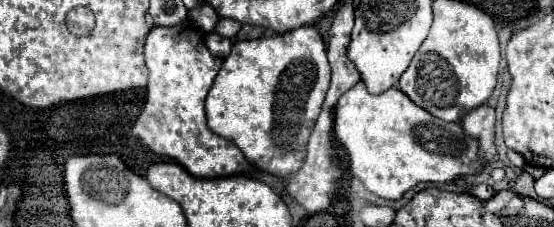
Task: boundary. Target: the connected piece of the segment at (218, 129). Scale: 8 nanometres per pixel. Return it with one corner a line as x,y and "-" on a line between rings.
300,26
284,38
238,40
208,92
208,126
214,134
234,142
258,170
286,178
304,162
306,142
328,86
330,64
318,26

